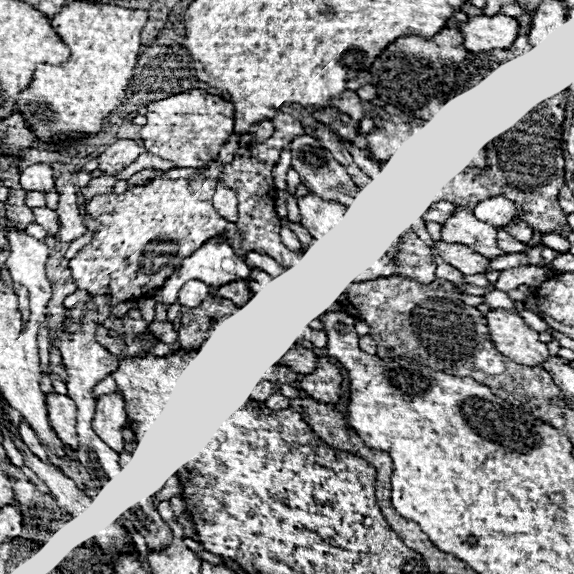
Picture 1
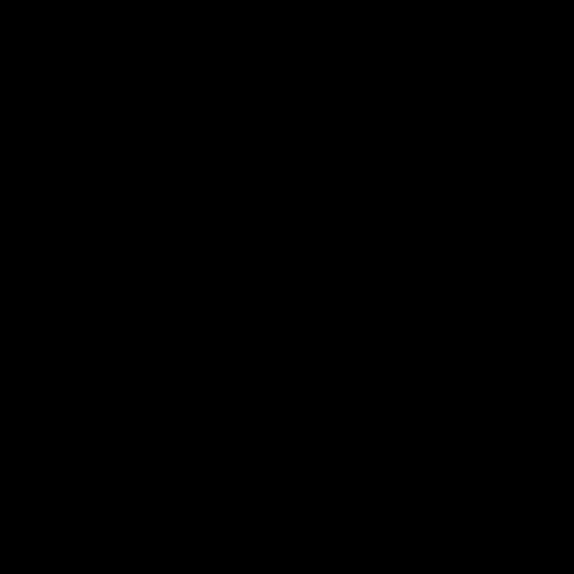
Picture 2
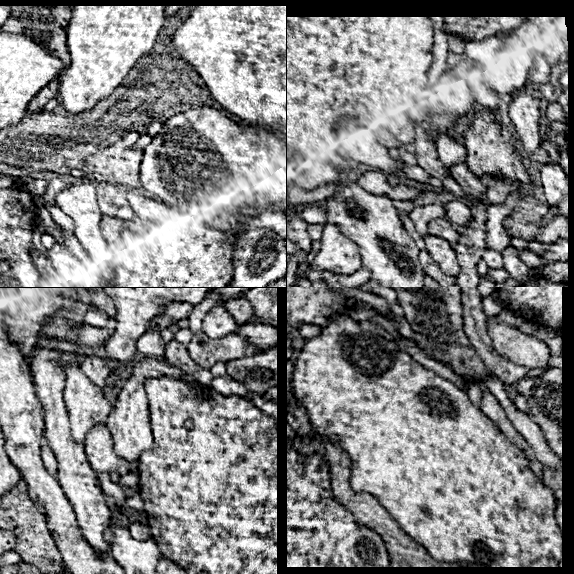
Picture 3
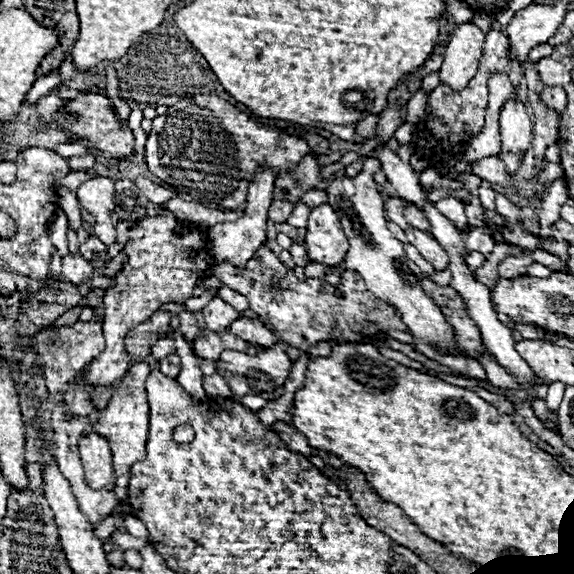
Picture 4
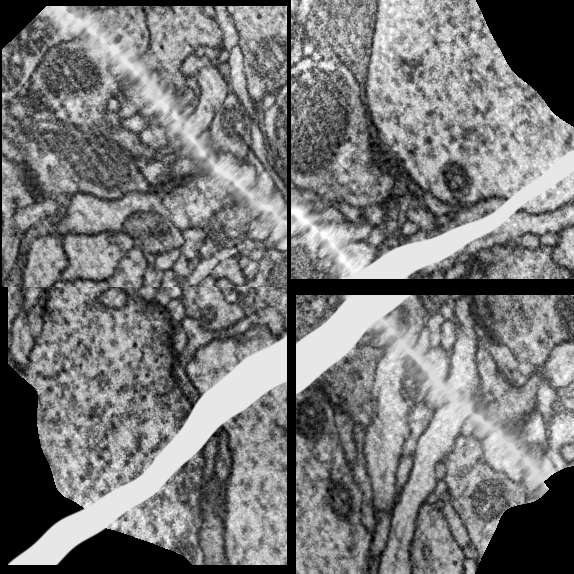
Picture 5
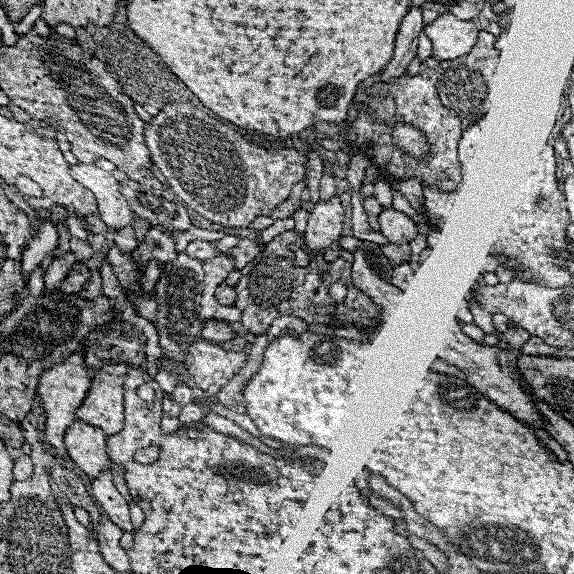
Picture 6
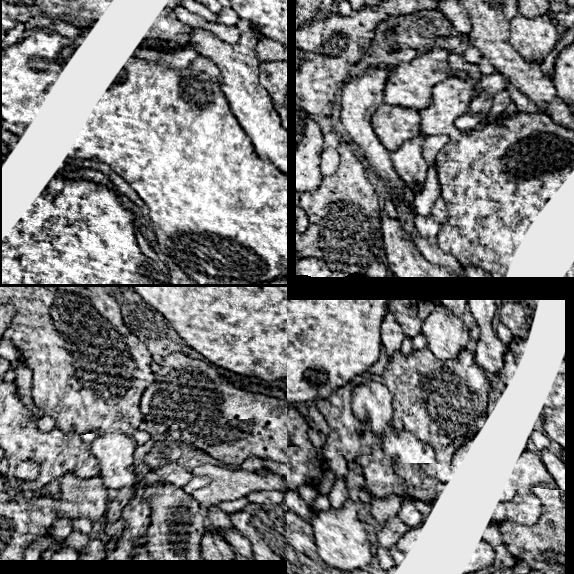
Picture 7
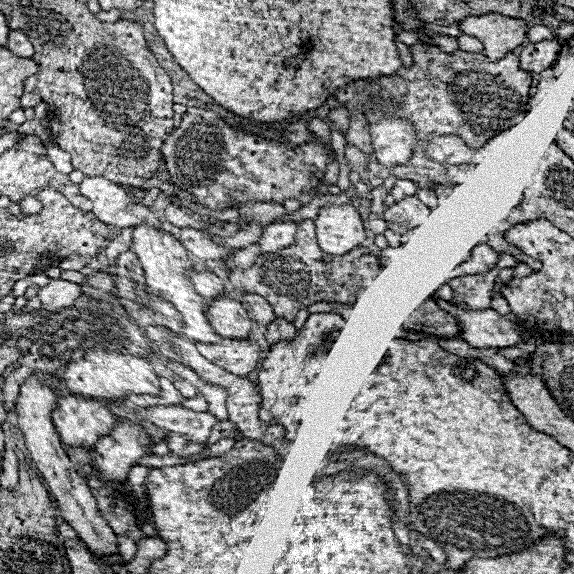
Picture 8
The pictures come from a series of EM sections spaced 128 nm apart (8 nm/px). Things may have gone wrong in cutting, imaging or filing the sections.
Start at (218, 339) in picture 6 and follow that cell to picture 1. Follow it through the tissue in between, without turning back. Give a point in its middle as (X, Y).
(303, 361)

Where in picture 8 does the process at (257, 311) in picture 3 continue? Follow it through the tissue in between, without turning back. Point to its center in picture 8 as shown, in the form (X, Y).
(306, 277)

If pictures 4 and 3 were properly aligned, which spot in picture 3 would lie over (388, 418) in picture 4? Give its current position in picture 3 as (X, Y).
(368, 395)

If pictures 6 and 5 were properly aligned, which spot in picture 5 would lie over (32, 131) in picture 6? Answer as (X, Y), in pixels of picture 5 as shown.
(209, 23)

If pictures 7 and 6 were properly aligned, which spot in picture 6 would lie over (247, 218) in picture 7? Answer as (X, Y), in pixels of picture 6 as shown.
(522, 494)

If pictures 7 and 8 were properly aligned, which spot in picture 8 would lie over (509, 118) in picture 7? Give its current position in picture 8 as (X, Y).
(224, 447)

